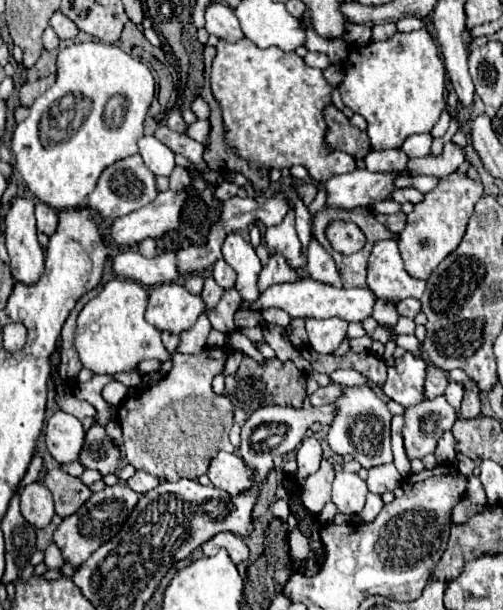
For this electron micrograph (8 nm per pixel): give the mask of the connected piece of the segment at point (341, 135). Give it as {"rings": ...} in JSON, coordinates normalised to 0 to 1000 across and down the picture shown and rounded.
{"rings":[[[648,172],[640,185],[652,205],[652,221],[648,221],[652,238],[680,244],[708,261],[724,261],[740,248],[732,221],[700,208],[680,182],[672,182],[664,172]]]}

